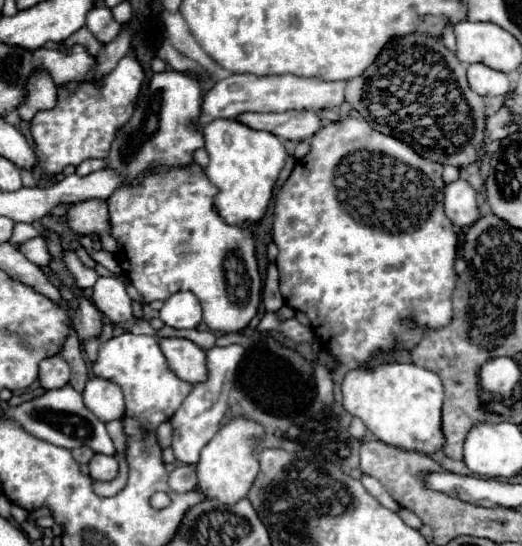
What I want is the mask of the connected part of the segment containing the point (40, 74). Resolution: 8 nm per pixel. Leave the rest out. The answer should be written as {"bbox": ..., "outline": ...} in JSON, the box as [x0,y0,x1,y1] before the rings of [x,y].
{"bbox":[17,69,57,121],"outline":[[[45,69],[33,71],[25,85],[25,99],[17,107],[21,119],[29,121],[37,111],[53,109],[57,103],[57,85]]]}

